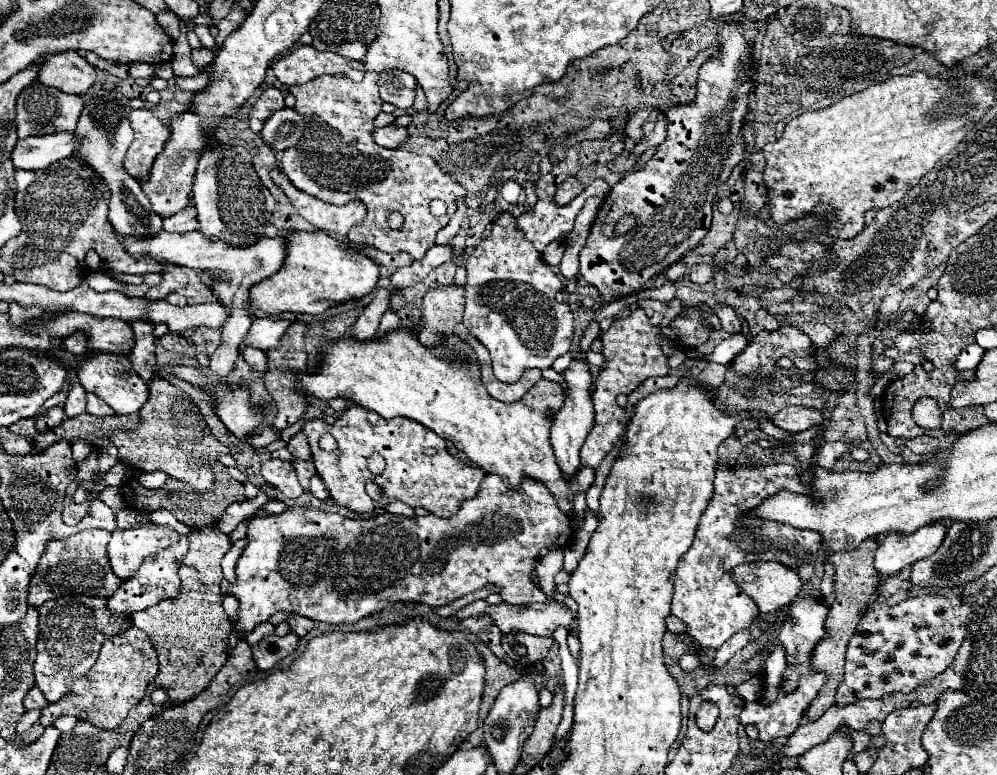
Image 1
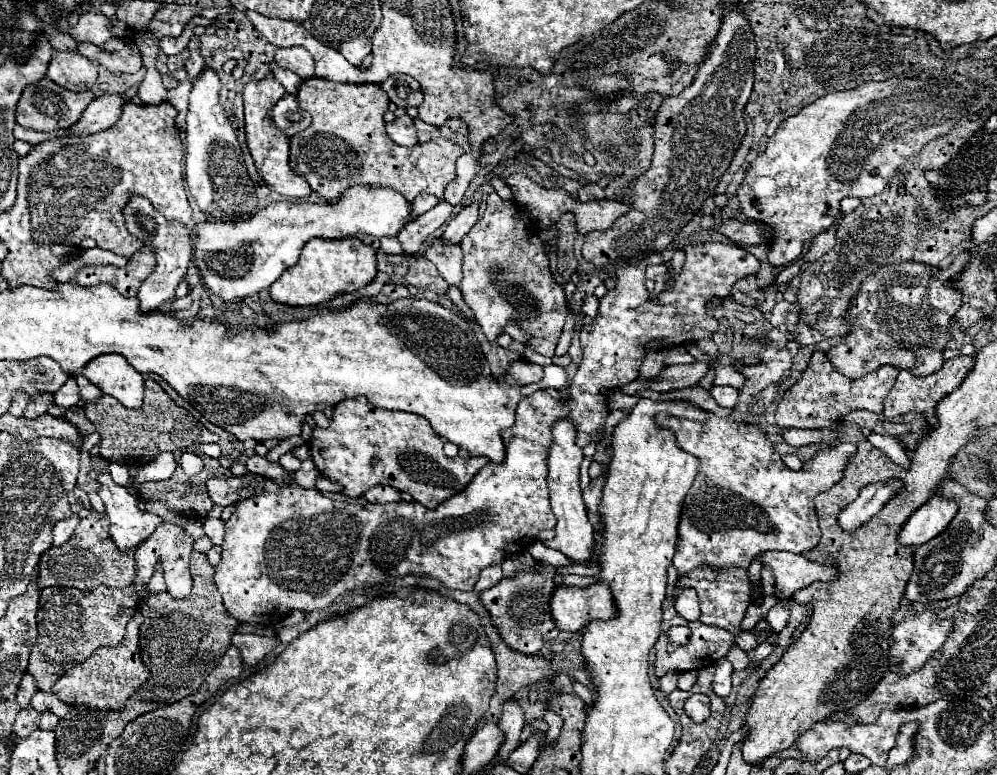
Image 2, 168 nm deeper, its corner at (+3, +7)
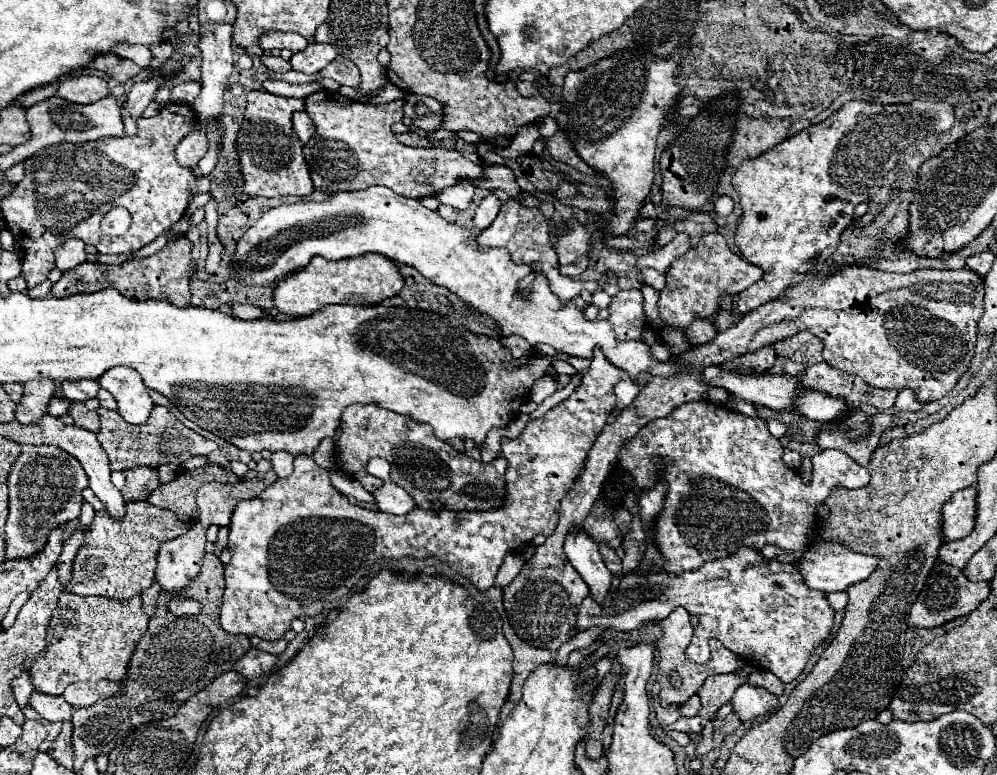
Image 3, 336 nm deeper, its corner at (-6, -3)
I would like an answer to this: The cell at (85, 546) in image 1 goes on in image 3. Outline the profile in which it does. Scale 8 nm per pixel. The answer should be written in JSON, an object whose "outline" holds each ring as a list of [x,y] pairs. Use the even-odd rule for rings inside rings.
{"outline":[[[147,501],[127,503],[123,519],[113,519],[107,511],[97,511],[91,531],[79,549],[73,563],[71,587],[65,591],[75,595],[103,595],[111,599],[129,599],[151,587],[157,567],[159,545],[179,537],[187,531],[189,523],[175,517],[173,511],[153,507]]]}

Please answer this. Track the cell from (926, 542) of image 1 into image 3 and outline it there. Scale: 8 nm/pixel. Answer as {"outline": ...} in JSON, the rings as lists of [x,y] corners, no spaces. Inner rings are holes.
{"outline":[[[967,487],[957,493],[943,505],[943,539],[959,539],[969,535],[975,527],[977,517],[977,489]]]}

